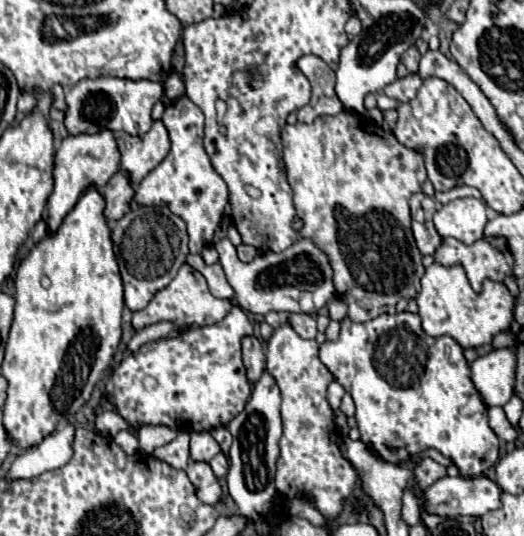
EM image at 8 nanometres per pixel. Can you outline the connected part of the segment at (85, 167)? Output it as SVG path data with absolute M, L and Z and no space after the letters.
M105 128L95 134L75 134L75 136L69 134L55 154L55 170L53 170L55 188L47 202L49 232L55 232L59 228L59 224L63 222L67 212L75 206L81 192L89 184L97 184L99 188L103 188L119 168L121 168L121 152L119 152L115 134L111 130Z

